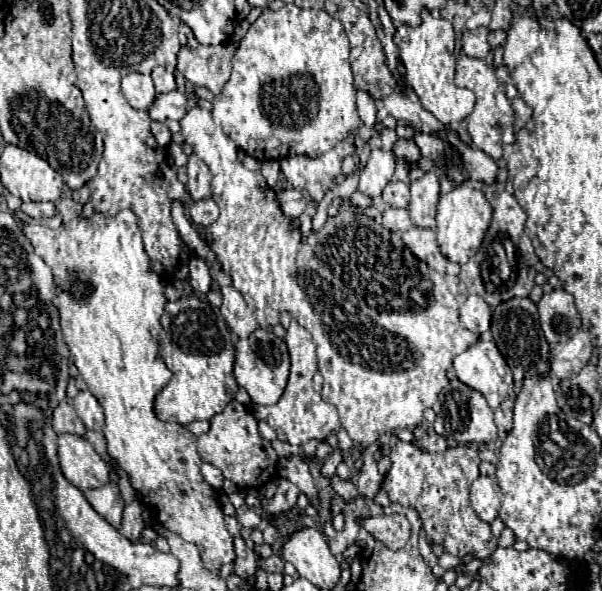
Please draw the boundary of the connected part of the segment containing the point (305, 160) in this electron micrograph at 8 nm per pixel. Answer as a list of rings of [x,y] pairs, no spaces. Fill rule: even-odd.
[[[339,142],[323,156],[289,156],[279,160],[281,172],[295,190],[305,190],[313,202],[319,202],[341,174],[341,160],[347,154],[355,154],[355,146]]]

